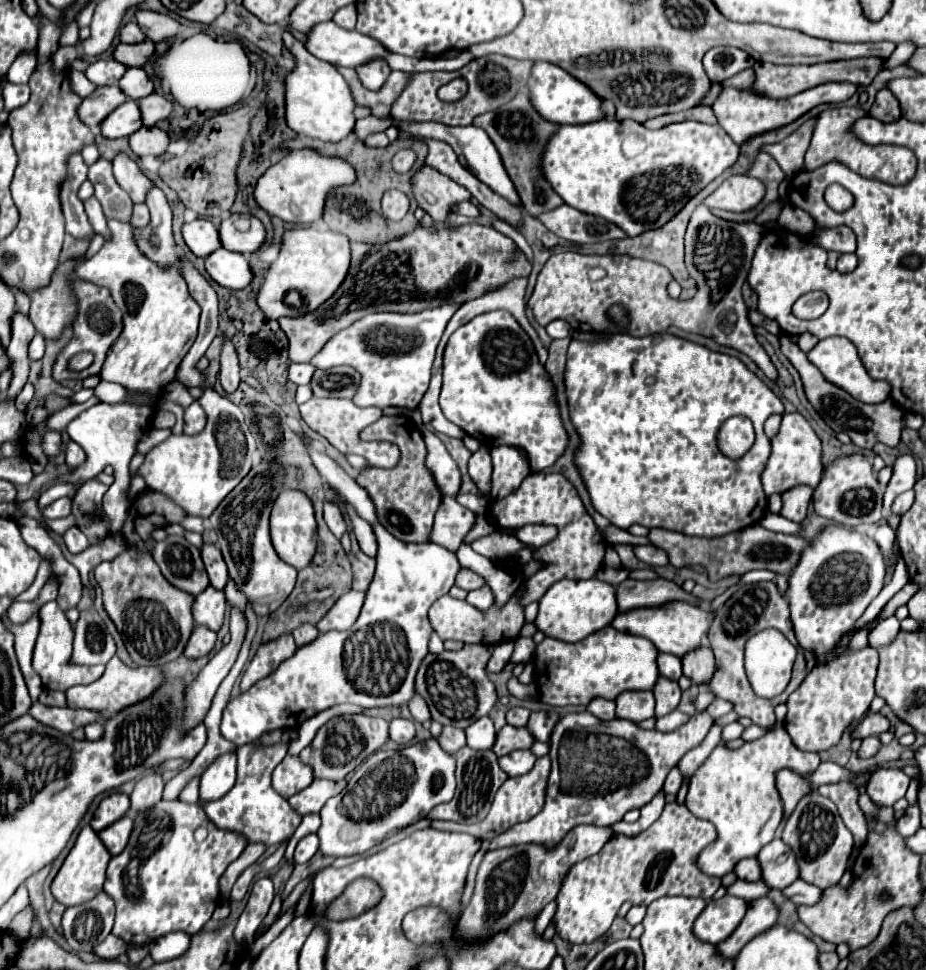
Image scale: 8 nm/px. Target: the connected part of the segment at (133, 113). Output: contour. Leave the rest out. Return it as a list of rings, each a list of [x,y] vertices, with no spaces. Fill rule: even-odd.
[[[127,99],[119,109],[111,111],[101,121],[101,135],[105,139],[117,139],[117,137],[129,137],[141,127],[141,113],[135,101]]]

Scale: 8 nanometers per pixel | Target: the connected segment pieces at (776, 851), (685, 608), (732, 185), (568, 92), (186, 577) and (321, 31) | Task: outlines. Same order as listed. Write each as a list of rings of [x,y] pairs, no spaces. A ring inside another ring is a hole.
[[[773,839],[757,853],[757,861],[763,871],[763,883],[769,889],[785,889],[799,877],[795,855],[781,839]]]
[[[669,601],[669,603],[663,603],[661,607],[639,607],[625,613],[617,613],[611,627],[615,627],[617,631],[625,631],[625,633],[639,635],[653,641],[657,651],[683,657],[687,651],[697,649],[705,643],[711,617],[713,613],[703,611],[701,607],[691,605],[687,601]]]
[[[735,175],[723,181],[723,185],[705,199],[705,205],[709,209],[743,213],[757,207],[763,197],[765,197],[765,185],[759,179],[747,175]]]
[[[537,61],[531,69],[531,77],[529,77],[527,85],[529,85],[531,105],[535,105],[539,115],[543,119],[551,121],[551,123],[557,123],[557,125],[583,125],[583,123],[591,123],[591,121],[597,121],[597,119],[603,117],[601,99],[587,85],[579,83],[575,77],[567,75],[557,65]]]
[[[167,535],[165,541],[155,543],[153,559],[165,579],[181,591],[197,595],[209,585],[201,553],[185,537]]]
[[[333,21],[313,25],[305,35],[305,47],[317,59],[335,67],[357,67],[375,57],[389,55],[375,39],[341,29]]]

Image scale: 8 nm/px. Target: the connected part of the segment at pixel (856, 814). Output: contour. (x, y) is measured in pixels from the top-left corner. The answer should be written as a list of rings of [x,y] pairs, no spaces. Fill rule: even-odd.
[[[849,781],[829,783],[829,785],[821,785],[819,793],[823,797],[829,797],[837,805],[845,827],[853,833],[853,853],[859,852],[861,845],[867,839],[867,823],[865,823],[865,817],[863,817],[859,805],[857,805],[857,795],[859,793],[857,793],[855,785],[849,785]]]

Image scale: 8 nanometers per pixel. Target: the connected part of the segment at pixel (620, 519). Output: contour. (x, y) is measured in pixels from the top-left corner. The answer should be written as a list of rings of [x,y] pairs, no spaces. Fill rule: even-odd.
[[[661,333],[661,335],[653,335],[653,337],[615,335],[607,341],[597,341],[597,343],[571,341],[569,353],[567,353],[567,367],[565,367],[565,391],[567,391],[567,401],[569,401],[569,419],[571,419],[577,435],[579,435],[579,441],[581,441],[579,447],[575,449],[573,463],[575,463],[577,471],[585,483],[585,489],[589,493],[589,499],[591,499],[595,511],[601,513],[605,519],[609,519],[615,527],[629,529],[631,525],[639,523],[639,525],[645,525],[649,529],[661,527],[661,529],[677,531],[677,533],[691,535],[691,537],[721,537],[721,535],[739,531],[747,525],[759,523],[763,519],[763,515],[767,513],[767,495],[763,493],[763,487],[761,487],[761,471],[763,471],[763,465],[767,463],[771,447],[769,447],[767,435],[763,433],[763,423],[771,413],[783,415],[783,403],[769,387],[761,387],[761,379],[755,373],[751,373],[739,359],[709,351],[703,345],[679,339],[679,337],[669,335],[669,333]],[[647,379],[653,379],[653,383],[647,385]],[[735,415],[749,417],[751,423],[755,425],[755,435],[757,435],[753,447],[737,461],[721,455],[721,451],[717,449],[717,441],[715,441],[717,439],[715,435],[717,435],[721,423],[727,421],[729,417],[735,417]]]

